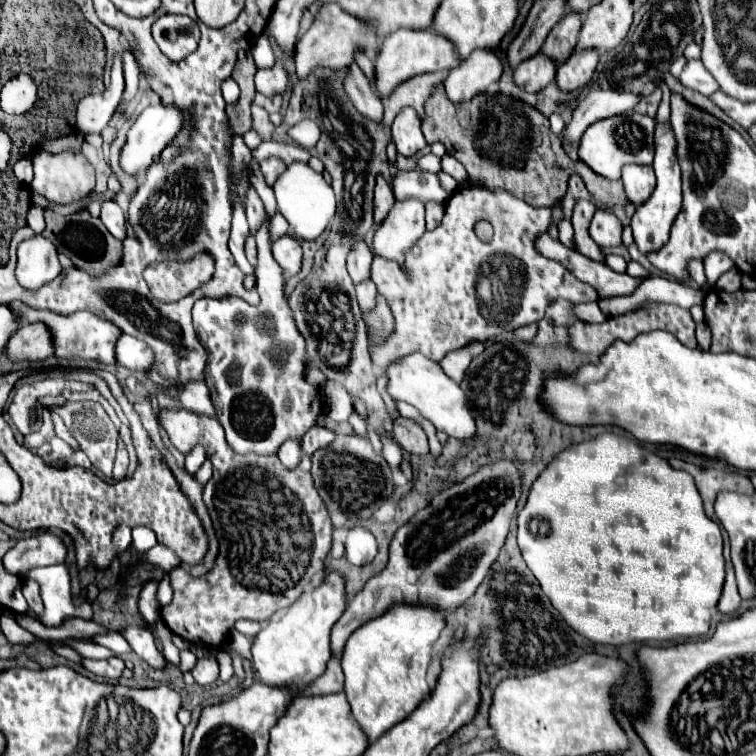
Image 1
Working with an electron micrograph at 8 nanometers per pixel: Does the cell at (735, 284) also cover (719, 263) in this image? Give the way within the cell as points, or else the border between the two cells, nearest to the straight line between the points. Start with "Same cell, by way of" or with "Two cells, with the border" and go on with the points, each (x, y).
Two cells, with the border (716, 289), (717, 280), (719, 280), (719, 278), (723, 274), (725, 274), (725, 272), (727, 272), (727, 270), (731, 270), (731, 268), (735, 267)

